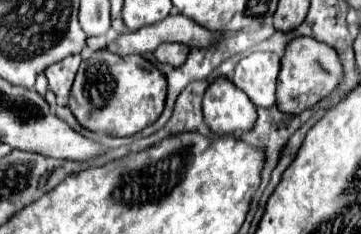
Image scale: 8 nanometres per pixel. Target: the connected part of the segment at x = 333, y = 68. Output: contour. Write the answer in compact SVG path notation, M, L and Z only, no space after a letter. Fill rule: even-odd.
M311 37L293 39L281 59L281 71L277 77L277 107L283 113L301 113L329 95L341 79L341 63L337 51Z

